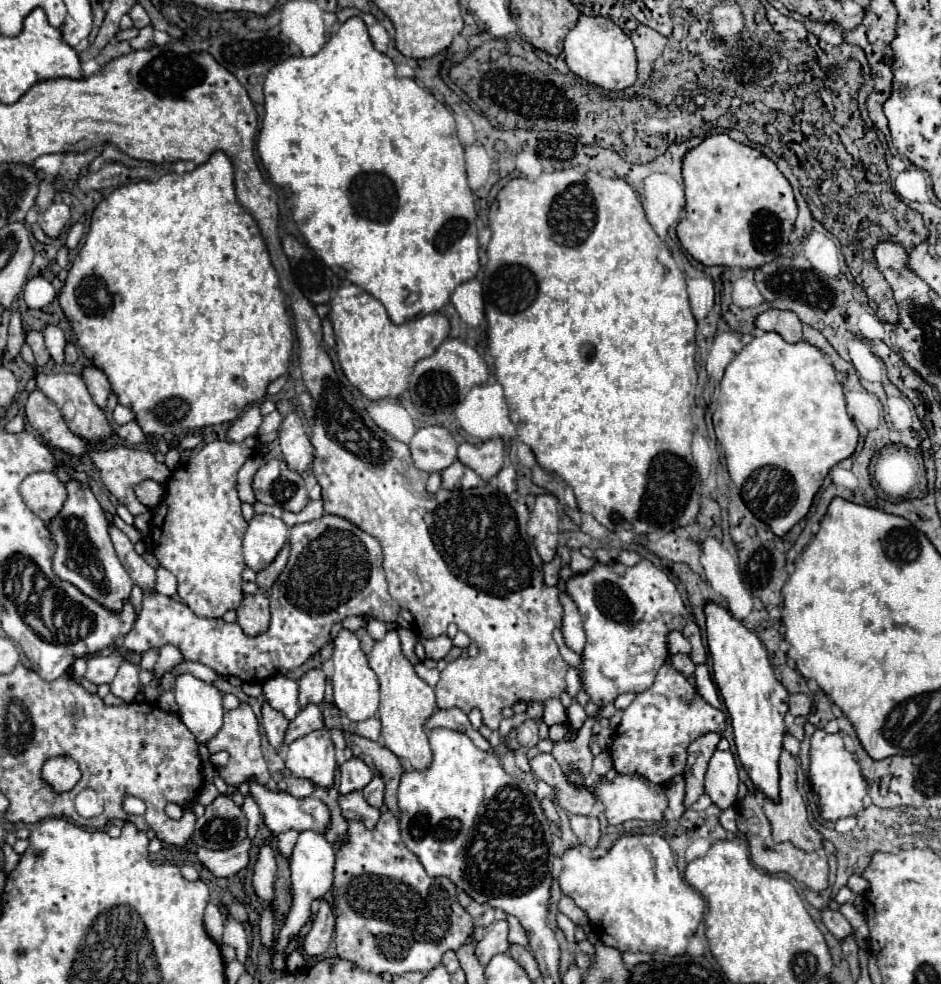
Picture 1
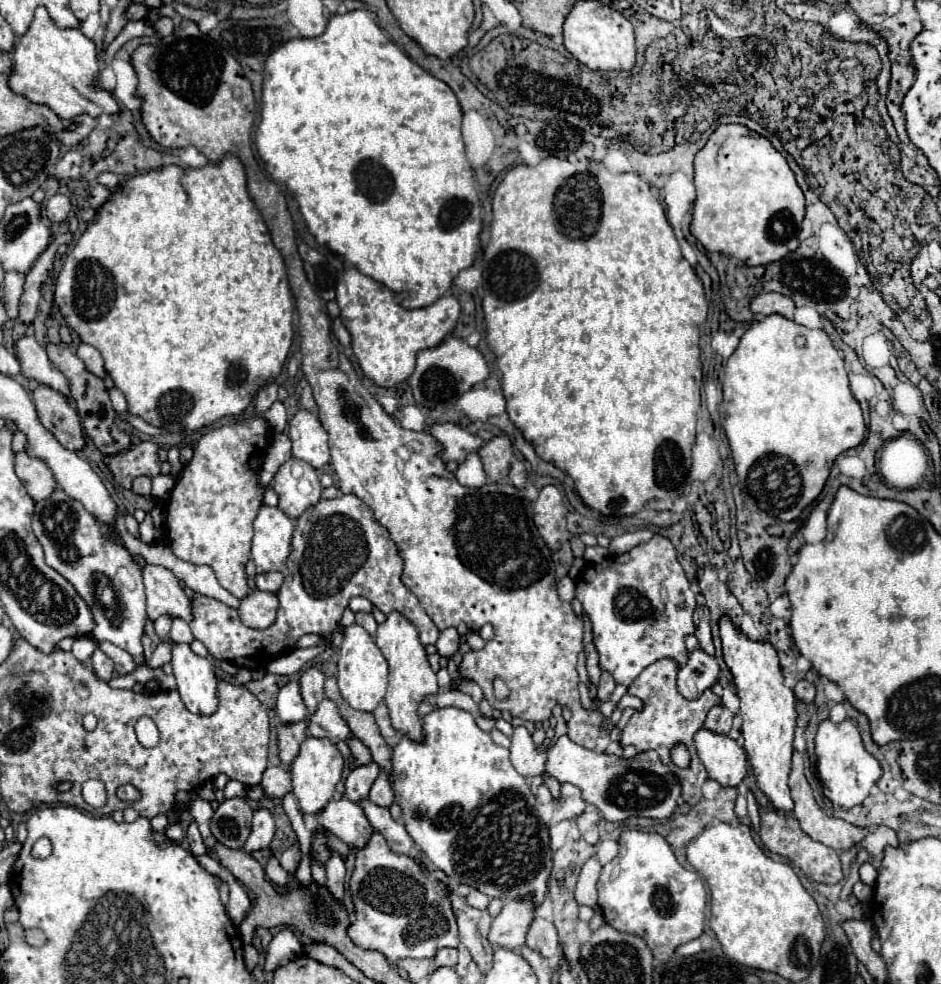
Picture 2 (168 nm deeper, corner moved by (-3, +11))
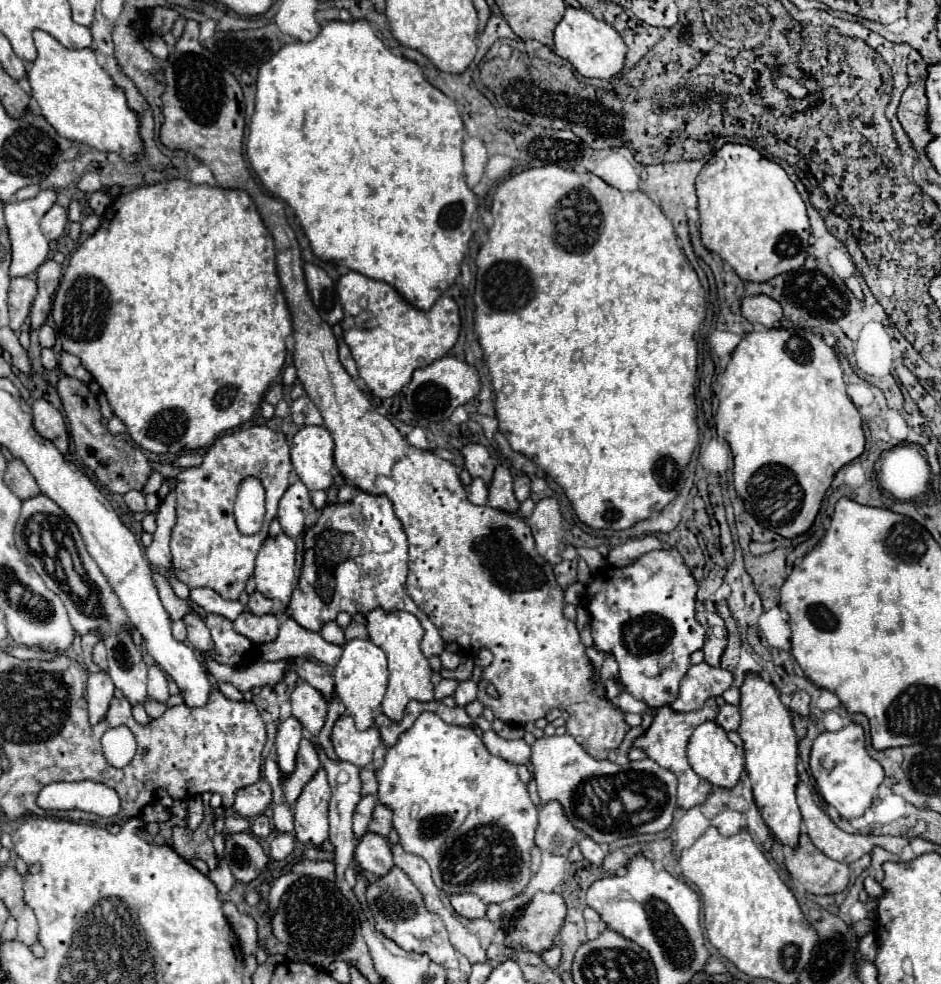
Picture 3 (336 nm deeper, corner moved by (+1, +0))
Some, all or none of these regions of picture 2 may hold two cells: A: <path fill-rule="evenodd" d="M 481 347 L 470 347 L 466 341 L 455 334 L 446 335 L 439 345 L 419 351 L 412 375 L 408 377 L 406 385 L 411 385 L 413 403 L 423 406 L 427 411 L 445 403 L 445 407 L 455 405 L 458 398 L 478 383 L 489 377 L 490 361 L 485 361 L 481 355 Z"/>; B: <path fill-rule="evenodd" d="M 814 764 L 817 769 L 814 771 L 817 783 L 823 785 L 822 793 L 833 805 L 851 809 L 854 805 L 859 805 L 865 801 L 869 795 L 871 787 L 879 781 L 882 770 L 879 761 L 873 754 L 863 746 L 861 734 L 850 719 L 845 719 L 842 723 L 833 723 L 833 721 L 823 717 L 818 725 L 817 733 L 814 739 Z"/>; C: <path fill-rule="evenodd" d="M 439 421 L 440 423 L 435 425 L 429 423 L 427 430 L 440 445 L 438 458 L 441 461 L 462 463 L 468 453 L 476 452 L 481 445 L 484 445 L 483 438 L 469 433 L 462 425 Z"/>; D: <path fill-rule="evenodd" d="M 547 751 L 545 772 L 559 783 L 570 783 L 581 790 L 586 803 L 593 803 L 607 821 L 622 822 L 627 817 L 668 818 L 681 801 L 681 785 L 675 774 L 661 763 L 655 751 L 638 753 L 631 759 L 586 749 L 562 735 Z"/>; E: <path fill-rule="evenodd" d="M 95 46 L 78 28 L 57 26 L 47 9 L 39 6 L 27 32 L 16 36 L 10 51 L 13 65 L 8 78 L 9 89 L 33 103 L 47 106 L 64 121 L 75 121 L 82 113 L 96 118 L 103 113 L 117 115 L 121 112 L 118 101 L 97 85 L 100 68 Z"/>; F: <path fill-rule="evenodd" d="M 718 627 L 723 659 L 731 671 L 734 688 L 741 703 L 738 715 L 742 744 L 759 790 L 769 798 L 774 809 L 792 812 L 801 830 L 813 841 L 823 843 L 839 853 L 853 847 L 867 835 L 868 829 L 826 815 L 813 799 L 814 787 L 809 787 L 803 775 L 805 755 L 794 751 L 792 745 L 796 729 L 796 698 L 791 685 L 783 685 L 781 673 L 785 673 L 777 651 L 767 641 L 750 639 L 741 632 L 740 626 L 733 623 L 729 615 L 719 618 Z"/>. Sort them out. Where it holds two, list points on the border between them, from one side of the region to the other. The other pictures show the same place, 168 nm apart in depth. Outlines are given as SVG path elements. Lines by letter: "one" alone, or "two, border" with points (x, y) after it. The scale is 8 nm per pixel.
A: one
B: one
C: one
D: one
E: one
F: two, border (794, 751), (791, 754), (790, 770), (787, 775), (787, 784), (793, 802), (792, 811)

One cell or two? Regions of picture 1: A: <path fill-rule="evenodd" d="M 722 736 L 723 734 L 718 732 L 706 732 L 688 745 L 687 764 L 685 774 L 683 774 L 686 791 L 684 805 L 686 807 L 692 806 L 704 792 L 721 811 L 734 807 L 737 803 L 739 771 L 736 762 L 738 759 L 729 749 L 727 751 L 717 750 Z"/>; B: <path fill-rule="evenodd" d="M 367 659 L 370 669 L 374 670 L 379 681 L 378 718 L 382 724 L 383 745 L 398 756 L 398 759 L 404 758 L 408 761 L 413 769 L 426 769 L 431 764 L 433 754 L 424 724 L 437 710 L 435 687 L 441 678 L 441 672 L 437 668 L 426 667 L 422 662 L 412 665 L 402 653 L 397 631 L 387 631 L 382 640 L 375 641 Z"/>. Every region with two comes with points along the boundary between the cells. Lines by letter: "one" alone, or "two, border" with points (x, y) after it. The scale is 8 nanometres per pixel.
A: two, border (716, 750), (709, 757), (705, 767), (705, 791)
B: two, border (415, 665), (415, 671), (434, 688)

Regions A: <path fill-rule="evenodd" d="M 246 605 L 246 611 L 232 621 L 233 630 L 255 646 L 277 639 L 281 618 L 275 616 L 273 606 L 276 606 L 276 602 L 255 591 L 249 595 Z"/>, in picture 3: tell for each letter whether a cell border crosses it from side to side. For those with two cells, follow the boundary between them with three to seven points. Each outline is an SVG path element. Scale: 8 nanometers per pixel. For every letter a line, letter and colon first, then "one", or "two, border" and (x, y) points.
A: two, border (246, 611), (248, 610), (257, 615), (273, 612)

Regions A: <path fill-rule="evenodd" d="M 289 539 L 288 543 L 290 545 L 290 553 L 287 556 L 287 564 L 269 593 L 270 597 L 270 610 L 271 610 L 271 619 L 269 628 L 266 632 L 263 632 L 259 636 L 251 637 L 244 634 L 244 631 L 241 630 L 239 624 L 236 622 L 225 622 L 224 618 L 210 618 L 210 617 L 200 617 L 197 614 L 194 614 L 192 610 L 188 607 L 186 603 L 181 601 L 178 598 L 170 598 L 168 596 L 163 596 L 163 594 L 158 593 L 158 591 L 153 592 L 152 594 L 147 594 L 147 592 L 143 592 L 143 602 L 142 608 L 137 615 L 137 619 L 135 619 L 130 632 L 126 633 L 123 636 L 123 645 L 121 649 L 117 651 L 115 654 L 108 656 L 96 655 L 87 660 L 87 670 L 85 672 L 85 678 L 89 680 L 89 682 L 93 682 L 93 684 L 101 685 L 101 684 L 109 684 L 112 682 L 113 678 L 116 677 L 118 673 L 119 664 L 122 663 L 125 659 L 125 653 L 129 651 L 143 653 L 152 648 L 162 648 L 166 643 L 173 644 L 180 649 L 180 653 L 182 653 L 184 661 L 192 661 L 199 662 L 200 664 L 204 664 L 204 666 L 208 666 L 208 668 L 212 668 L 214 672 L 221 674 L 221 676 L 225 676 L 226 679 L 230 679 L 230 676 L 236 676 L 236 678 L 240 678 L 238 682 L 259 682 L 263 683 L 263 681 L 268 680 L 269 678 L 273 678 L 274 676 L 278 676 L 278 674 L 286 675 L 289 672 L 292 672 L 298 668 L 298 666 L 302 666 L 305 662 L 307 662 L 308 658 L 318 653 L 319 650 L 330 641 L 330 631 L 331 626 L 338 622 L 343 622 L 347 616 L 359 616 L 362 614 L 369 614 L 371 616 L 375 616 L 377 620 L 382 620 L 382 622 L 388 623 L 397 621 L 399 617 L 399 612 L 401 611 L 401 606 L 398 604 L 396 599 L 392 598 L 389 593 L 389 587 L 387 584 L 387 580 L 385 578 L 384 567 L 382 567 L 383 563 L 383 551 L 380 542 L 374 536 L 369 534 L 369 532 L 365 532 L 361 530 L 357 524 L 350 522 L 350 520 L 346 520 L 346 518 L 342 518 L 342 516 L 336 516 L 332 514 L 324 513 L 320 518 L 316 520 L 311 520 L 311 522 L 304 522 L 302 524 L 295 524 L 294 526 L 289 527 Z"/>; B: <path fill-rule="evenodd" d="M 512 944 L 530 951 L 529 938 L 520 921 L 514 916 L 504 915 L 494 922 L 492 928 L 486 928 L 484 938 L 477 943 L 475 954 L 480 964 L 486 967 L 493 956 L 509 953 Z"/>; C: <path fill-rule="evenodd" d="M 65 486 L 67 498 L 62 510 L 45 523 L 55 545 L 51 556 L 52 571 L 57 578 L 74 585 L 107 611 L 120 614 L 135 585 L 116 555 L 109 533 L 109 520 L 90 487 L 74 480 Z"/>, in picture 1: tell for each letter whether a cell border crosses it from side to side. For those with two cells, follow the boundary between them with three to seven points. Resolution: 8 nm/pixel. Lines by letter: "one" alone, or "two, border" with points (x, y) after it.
A: one
B: two, border (503, 916), (508, 925), (508, 942), (510, 945)
C: one

